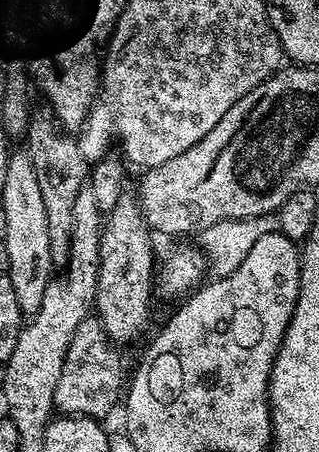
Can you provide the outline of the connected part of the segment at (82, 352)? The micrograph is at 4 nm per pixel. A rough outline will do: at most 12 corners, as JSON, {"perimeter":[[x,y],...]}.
{"perimeter":[[95,314],[79,322],[54,409],[104,421],[127,384]]}

